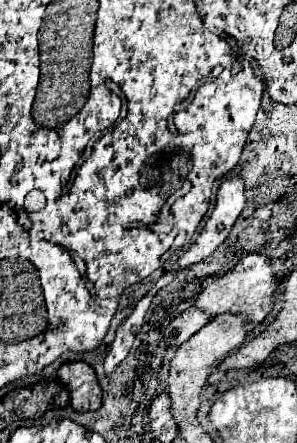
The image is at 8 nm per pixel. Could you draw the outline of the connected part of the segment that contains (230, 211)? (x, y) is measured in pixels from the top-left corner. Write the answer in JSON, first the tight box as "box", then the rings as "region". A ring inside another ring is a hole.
{"box":[180,179,244,269],"region":[[[226,179],[220,183],[216,207],[202,227],[196,243],[180,257],[180,267],[186,269],[198,261],[204,261],[214,249],[228,237],[234,221],[238,219],[240,211],[244,209],[244,181],[242,179]]]}

